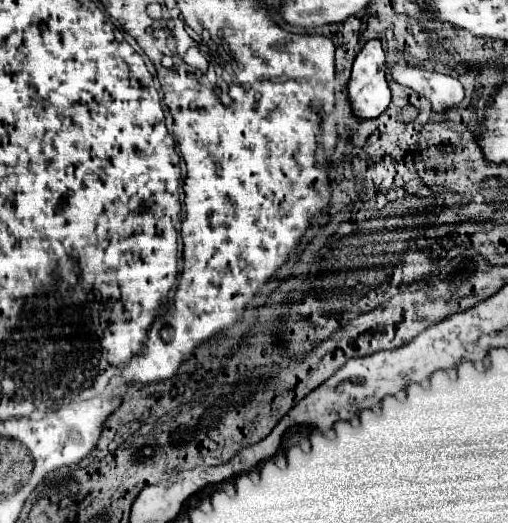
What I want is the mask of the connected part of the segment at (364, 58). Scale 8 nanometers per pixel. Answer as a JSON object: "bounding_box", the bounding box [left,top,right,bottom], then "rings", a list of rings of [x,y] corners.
{"bounding_box":[349,39,391,119],"rings":[[[371,39],[363,45],[355,57],[353,75],[349,81],[349,97],[355,115],[371,119],[381,115],[389,101],[391,91],[387,85],[387,63],[379,39]]]}

